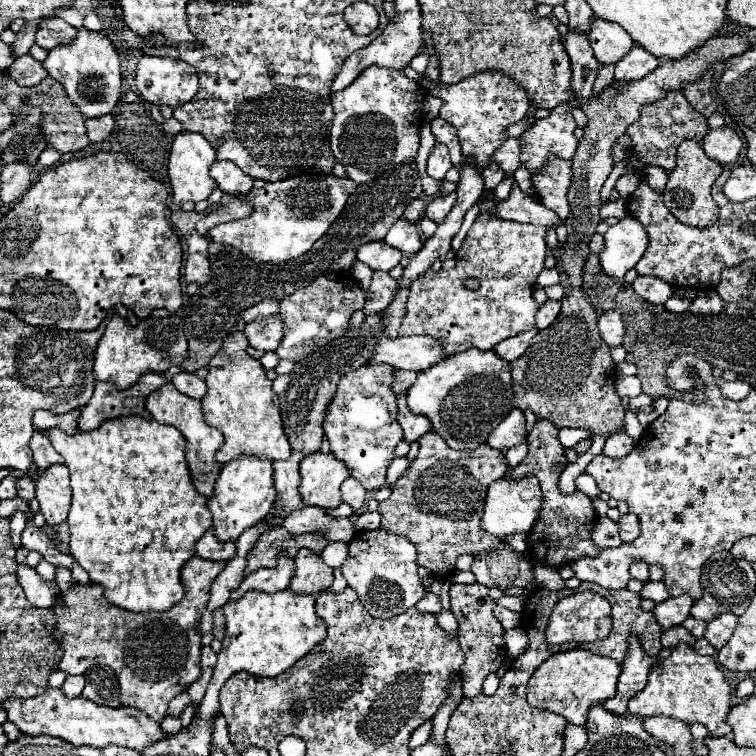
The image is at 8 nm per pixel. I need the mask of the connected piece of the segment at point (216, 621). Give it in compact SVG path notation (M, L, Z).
M221 609L213 611L213 635L217 639L223 639L223 635L225 635L225 617L223 617Z

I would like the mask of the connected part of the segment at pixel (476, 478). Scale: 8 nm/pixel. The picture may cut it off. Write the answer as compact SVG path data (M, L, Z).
M429 431L421 437L419 455L391 487L391 497L379 503L381 529L409 539L417 547L417 563L437 577L449 577L461 555L477 555L501 543L479 525L487 487L507 475L505 455L487 443L473 451L453 451L443 437Z

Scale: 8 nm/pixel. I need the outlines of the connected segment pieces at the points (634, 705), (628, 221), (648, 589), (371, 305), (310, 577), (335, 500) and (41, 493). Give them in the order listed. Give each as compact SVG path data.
M679 643L673 653L659 661L651 673L645 689L629 701L629 713L639 717L665 715L679 719L683 723L703 723L709 729L709 735L723 737L731 733L731 727L725 723L725 717L731 709L731 687L713 657L697 655L687 643Z
M625 217L609 227L603 235L605 245L599 253L601 271L613 279L621 279L647 249L647 233L635 217Z
M647 581L647 583L643 585L643 589L641 589L641 597L653 599L655 603L659 603L659 601L667 599L669 593L667 593L667 589L665 589L665 585L663 585L661 581Z
M375 271L363 313L375 315L375 313L385 311L393 299L393 291L395 291L395 279L385 271Z
M299 549L295 555L295 573L289 589L299 595L315 595L327 589L333 581L333 569L309 549Z
M315 451L301 461L301 497L309 505L337 507L341 503L339 487L347 477L347 467L333 453Z
M51 465L41 475L35 477L37 501L41 505L41 513L49 525L63 523L69 515L71 505L71 487L69 487L69 471L65 465Z

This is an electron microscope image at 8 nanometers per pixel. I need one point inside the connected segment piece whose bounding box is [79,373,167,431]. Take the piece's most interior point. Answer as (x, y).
(107, 401)

